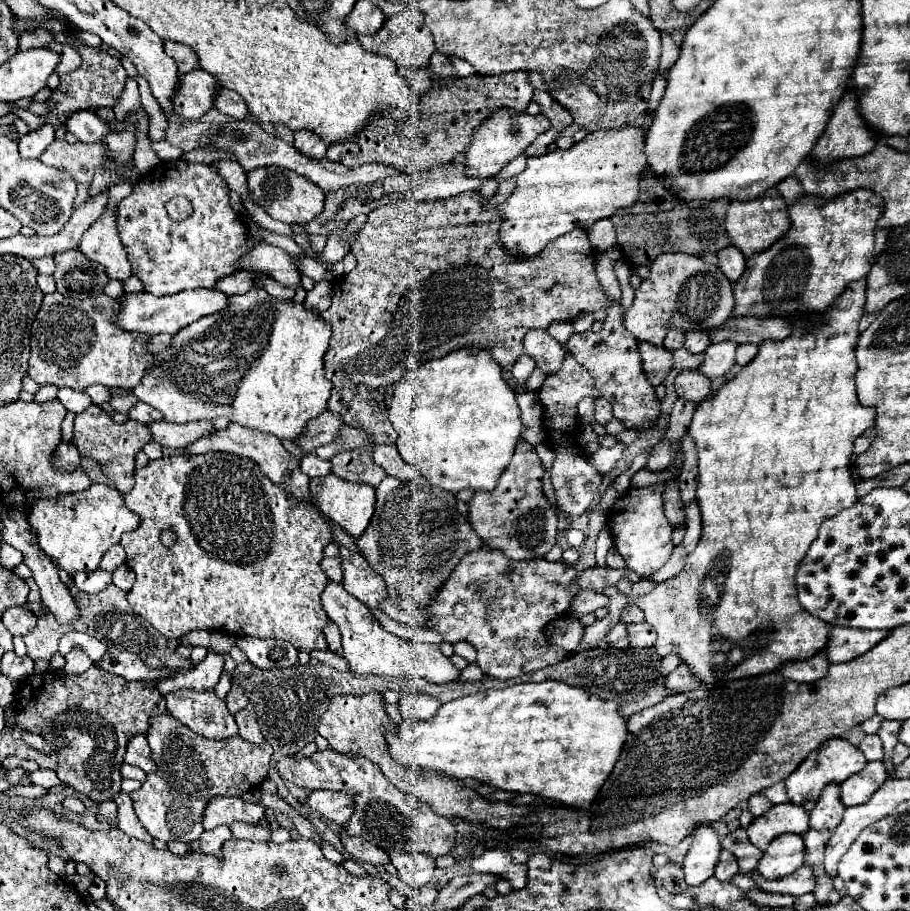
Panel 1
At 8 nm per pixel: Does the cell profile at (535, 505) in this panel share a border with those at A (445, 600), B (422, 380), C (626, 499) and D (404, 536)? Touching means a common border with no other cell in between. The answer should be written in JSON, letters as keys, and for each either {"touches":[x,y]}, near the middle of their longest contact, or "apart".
{"A":{"touches":[510,558]},"B":{"touches":[501,473]},"C":"apart","D":{"touches":[474,530]}}

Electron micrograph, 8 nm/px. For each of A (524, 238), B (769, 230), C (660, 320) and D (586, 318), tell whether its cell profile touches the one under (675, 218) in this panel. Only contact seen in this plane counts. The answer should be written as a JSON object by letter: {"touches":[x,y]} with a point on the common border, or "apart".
{"A":{"touches":[636,200]},"B":{"touches":[724,224]},"C":{"touches":[676,252]},"D":"apart"}

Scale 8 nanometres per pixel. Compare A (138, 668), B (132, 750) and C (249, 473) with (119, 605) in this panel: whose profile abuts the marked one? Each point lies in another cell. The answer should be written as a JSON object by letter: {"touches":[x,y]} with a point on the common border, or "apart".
{"A":{"touches":[125,650]},"B":"apart","C":{"touches":[145,618]}}

